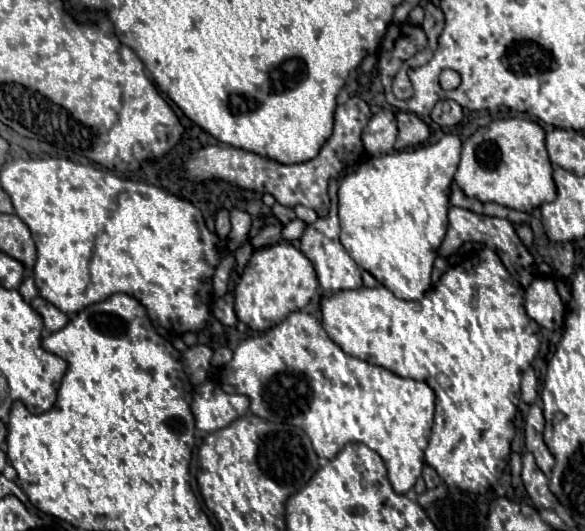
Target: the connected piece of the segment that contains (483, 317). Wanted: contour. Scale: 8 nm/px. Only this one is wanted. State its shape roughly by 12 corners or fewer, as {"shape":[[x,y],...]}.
{"shape":[[494,250],[422,300],[324,296],[346,354],[434,390],[424,452],[486,492],[540,340]]}

